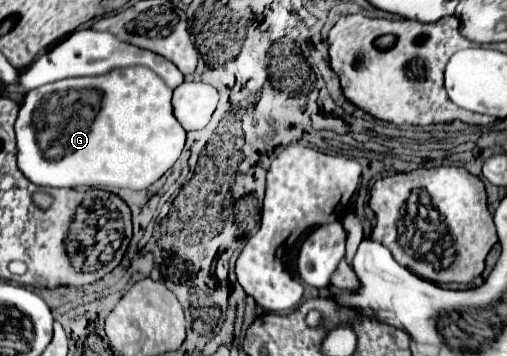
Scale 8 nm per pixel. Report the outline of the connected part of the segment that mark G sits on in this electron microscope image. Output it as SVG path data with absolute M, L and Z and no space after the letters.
M146 67L114 69L98 77L62 79L30 91L16 119L18 167L36 185L42 187L124 187L148 189L180 157L186 131L172 113L172 89Z

